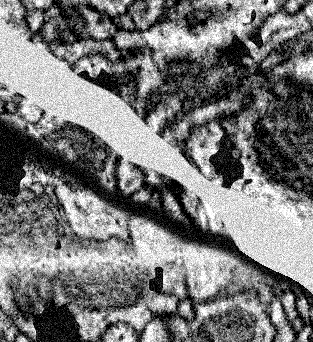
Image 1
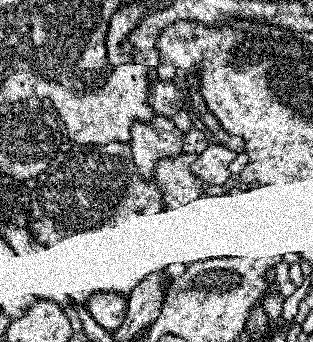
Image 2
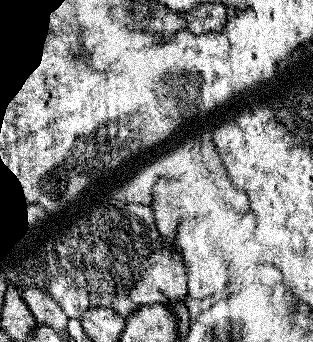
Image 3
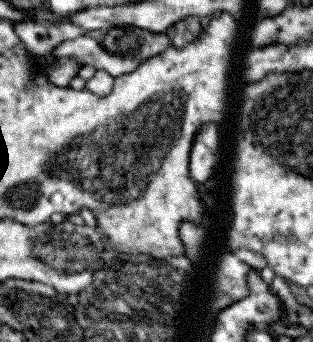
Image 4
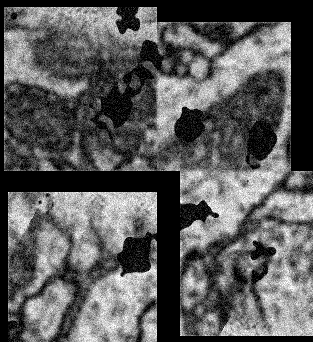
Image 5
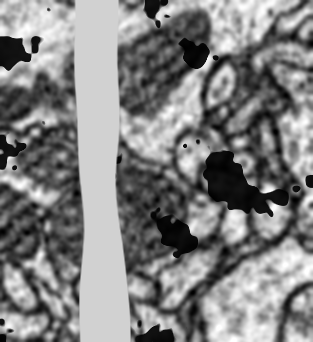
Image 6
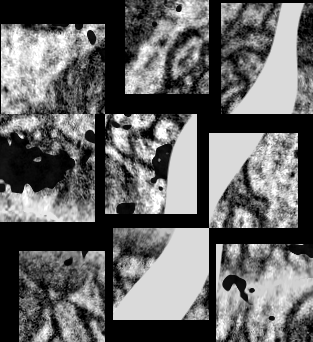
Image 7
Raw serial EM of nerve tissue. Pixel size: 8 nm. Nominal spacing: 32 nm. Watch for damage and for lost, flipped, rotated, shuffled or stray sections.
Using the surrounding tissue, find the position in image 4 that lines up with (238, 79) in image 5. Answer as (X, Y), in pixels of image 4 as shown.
(143, 95)

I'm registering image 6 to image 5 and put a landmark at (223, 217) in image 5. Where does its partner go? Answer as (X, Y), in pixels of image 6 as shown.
(254, 22)

